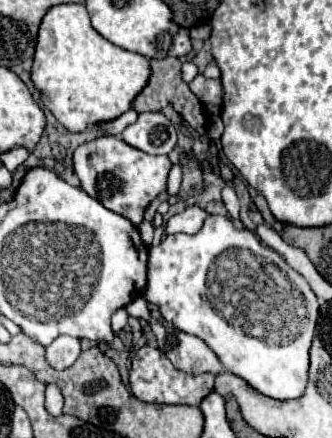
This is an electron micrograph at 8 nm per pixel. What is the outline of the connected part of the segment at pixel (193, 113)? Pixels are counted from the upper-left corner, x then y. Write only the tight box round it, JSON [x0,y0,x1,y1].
[134,57,206,133]

